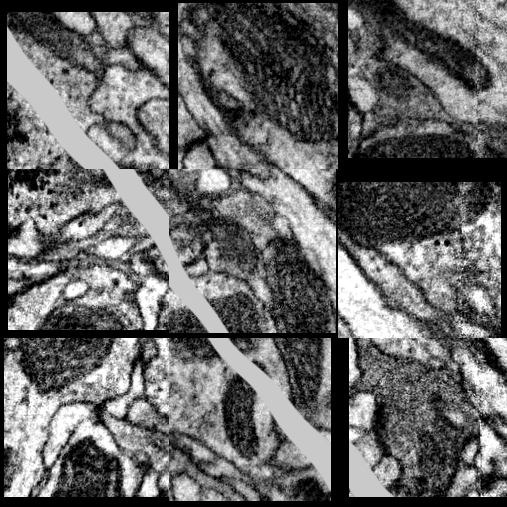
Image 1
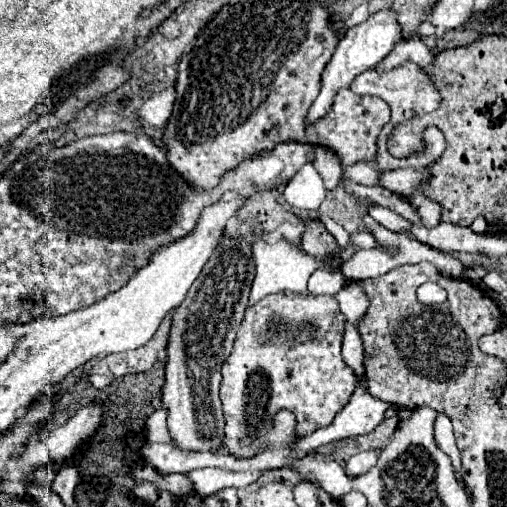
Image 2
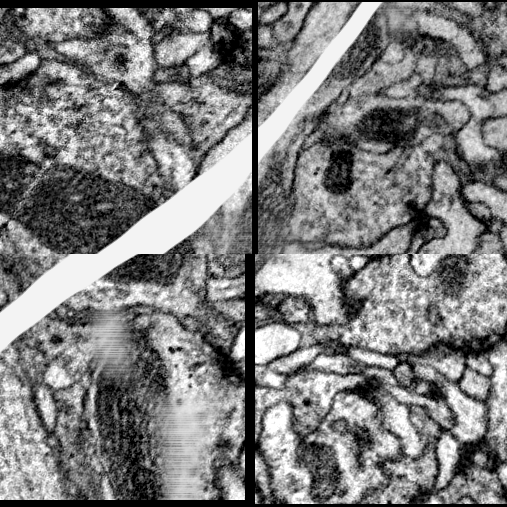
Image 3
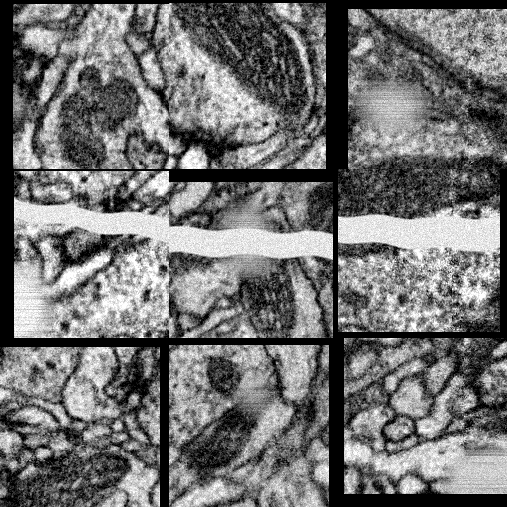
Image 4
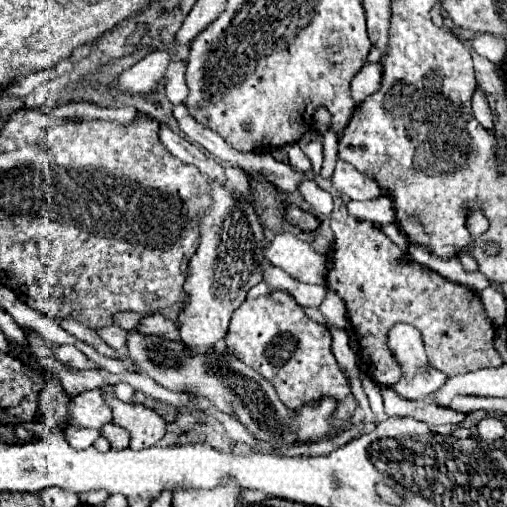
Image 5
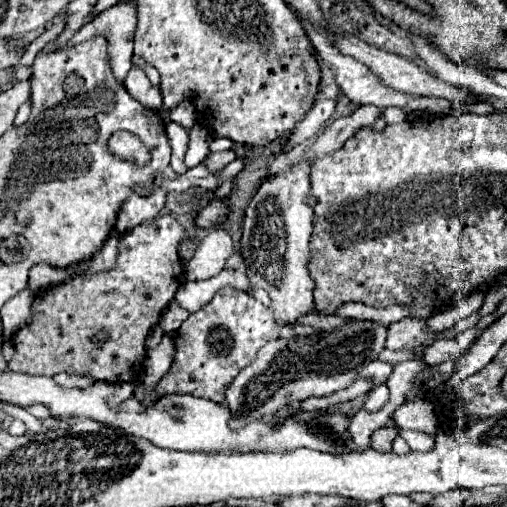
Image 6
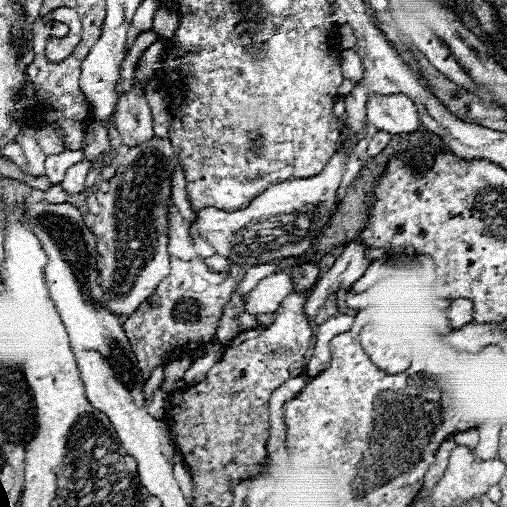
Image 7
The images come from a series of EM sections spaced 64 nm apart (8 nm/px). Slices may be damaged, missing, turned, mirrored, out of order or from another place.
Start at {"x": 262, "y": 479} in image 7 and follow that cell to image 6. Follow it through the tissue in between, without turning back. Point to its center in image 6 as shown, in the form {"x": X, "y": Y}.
{"x": 18, "y": 313}

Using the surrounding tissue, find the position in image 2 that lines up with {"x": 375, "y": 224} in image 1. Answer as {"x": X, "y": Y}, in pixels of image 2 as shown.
{"x": 132, "y": 217}

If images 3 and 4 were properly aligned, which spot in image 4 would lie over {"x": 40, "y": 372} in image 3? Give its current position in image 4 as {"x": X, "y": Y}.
{"x": 381, "y": 46}

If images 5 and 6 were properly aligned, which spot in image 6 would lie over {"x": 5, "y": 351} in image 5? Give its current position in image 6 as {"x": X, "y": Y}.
{"x": 501, "y": 351}

